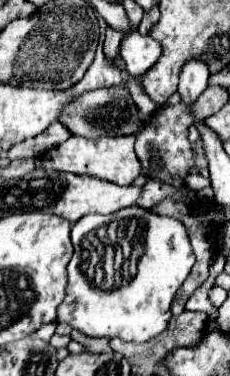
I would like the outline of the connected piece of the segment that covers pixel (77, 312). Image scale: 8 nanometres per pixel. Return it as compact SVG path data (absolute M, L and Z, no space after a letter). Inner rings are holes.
M140 206L110 216L90 214L74 224L72 244L74 254L68 264L68 288L66 298L58 308L58 322L66 322L90 338L122 338L128 342L148 342L164 332L172 318L172 298L194 264L194 252L182 222L168 216L156 216ZM118 218L138 218L140 230L136 234L134 250L138 250L140 256L134 276L124 284L120 282L108 288L94 282L96 266L102 264L102 260L98 256L98 246L92 242L100 242L102 246L102 234L108 230L108 224Z

